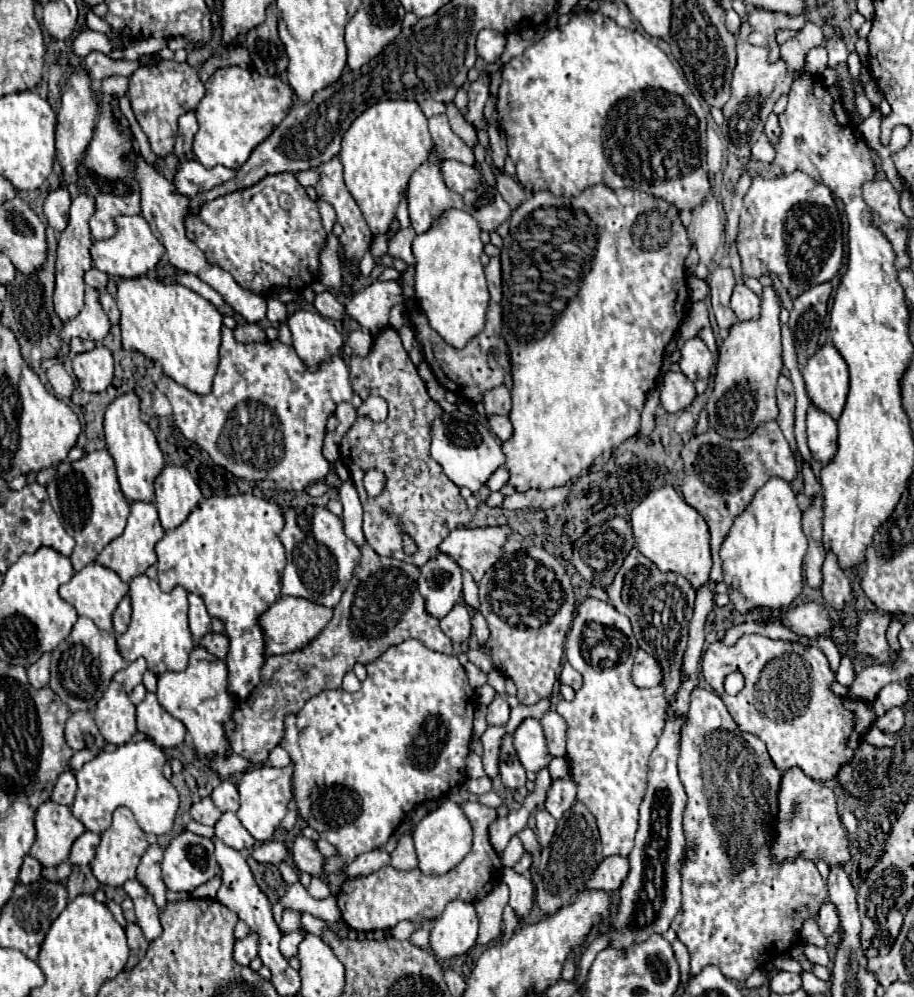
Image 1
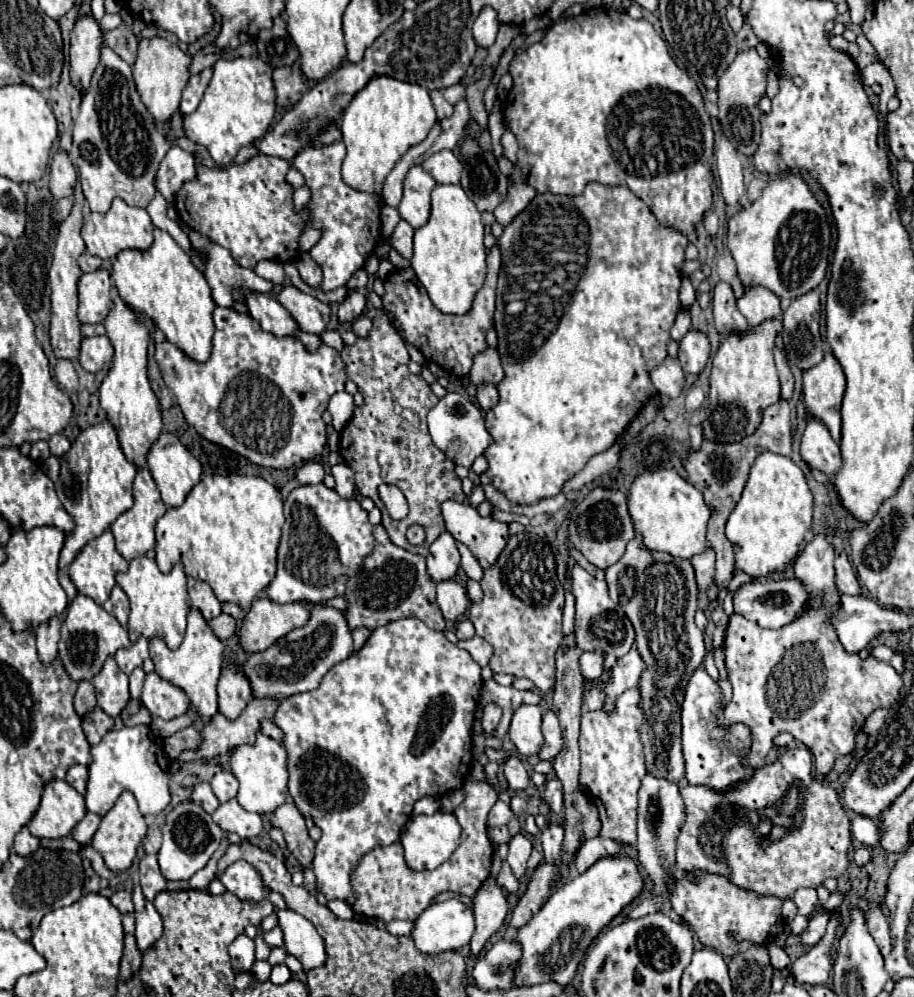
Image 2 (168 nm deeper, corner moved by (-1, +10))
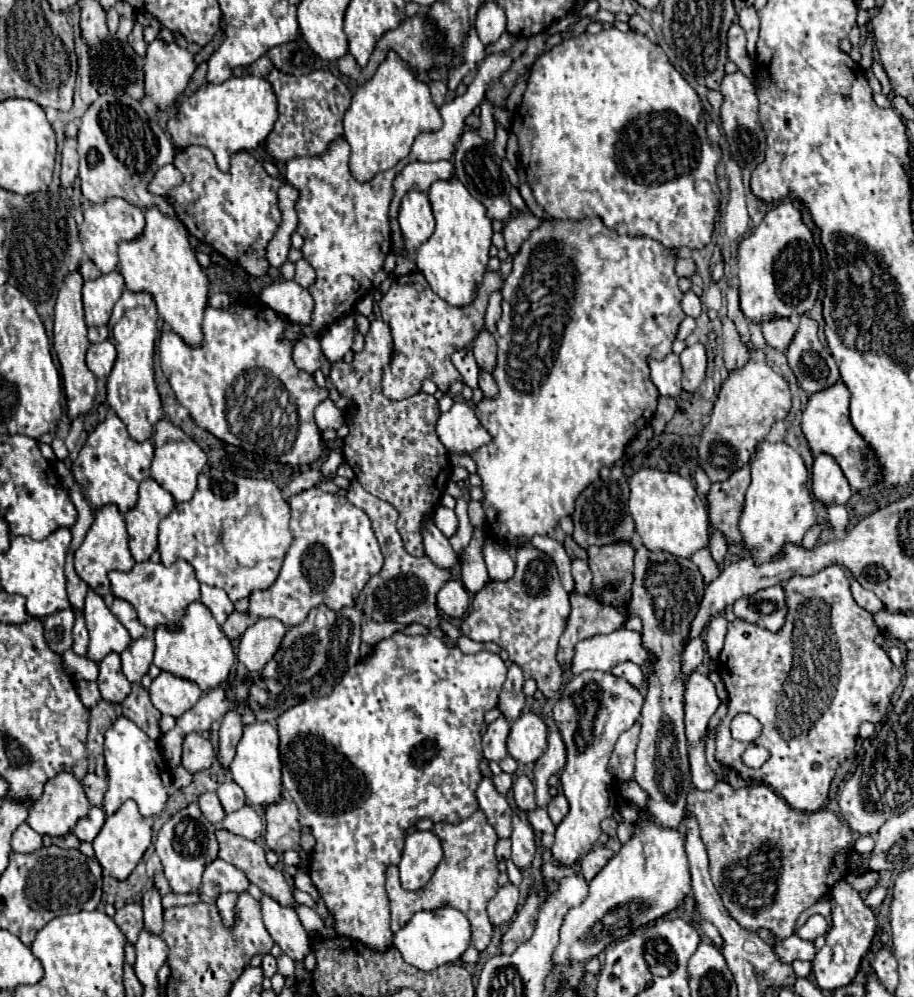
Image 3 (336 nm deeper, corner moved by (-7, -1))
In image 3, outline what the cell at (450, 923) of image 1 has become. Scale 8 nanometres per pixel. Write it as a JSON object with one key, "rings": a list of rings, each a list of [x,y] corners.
{"rings":[[[452,906],[430,912],[416,912],[412,920],[394,934],[394,946],[408,964],[420,970],[434,970],[448,962],[460,960],[464,950],[470,946],[470,924],[468,918]]]}

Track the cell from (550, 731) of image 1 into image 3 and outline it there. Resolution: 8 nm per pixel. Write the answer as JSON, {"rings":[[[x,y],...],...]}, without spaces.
{"rings":[[[560,732],[548,734],[548,748],[534,764],[534,784],[536,784],[536,802],[538,806],[546,806],[550,800],[548,794],[548,778],[558,774],[566,764],[566,748],[560,738]]]}

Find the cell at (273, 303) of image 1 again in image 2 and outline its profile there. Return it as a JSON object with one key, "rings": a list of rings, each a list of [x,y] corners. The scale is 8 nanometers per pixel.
{"rings":[[[188,229],[188,235],[190,235],[190,241],[196,249],[208,253],[208,261],[206,261],[206,279],[210,289],[212,289],[212,297],[216,301],[216,305],[220,307],[232,307],[233,298],[231,291],[236,287],[244,287],[244,289],[252,289],[256,293],[270,293],[272,291],[272,283],[262,279],[262,277],[256,277],[256,273],[252,269],[244,269],[240,265],[234,263],[232,255],[220,247],[220,245],[214,245],[210,243],[206,237],[202,237],[200,233]]]}

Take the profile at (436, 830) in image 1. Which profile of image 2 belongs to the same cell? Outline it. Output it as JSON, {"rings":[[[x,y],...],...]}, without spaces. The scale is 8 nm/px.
{"rings":[[[438,809],[434,815],[412,815],[402,831],[400,843],[406,853],[406,863],[412,869],[422,871],[422,869],[436,869],[438,865],[448,861],[454,849],[460,845],[460,839],[462,839],[462,827],[456,815]]]}

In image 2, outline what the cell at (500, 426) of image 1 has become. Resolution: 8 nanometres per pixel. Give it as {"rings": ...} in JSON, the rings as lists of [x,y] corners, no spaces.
{"rings":[[[480,385],[476,399],[484,411],[492,409],[494,405],[498,405],[498,391],[494,385]]]}

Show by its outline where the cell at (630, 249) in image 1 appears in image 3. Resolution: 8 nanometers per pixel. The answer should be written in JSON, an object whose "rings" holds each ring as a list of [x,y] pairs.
{"rings":[[[584,218],[580,222],[572,220],[544,220],[530,238],[522,244],[520,252],[512,260],[512,272],[504,280],[502,286],[502,316],[496,322],[496,342],[498,342],[498,360],[492,372],[498,384],[498,398],[482,398],[476,404],[476,416],[482,426],[492,436],[490,448],[478,448],[472,452],[472,460],[476,462],[476,474],[482,478],[482,508],[486,512],[486,528],[488,538],[500,538],[500,544],[518,548],[532,540],[534,534],[546,536],[550,534],[556,524],[574,510],[574,500],[580,492],[598,478],[602,466],[612,466],[622,454],[630,440],[646,428],[656,410],[658,390],[650,382],[650,370],[646,364],[646,356],[666,356],[672,352],[672,342],[678,332],[678,324],[684,320],[684,312],[680,308],[682,292],[678,290],[678,276],[674,272],[676,256],[672,256],[660,242],[652,238],[630,238],[618,236],[616,232],[608,230],[598,218]]]}

